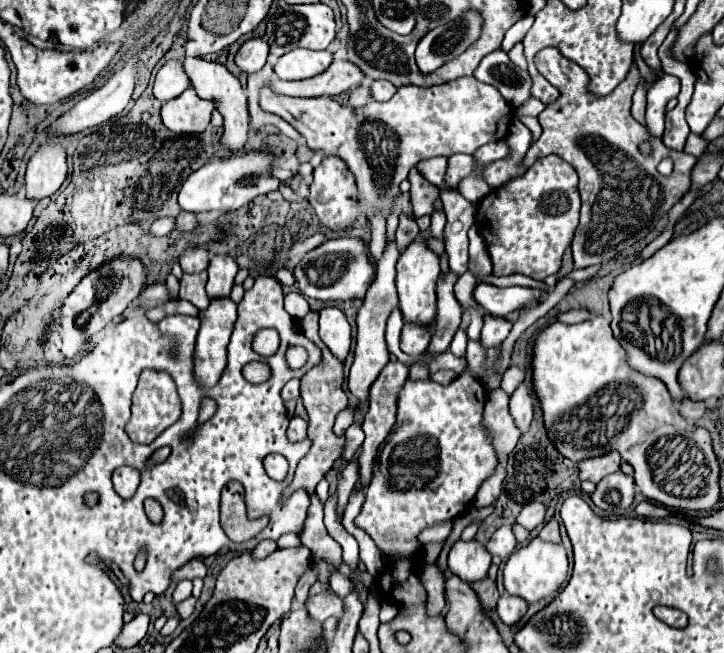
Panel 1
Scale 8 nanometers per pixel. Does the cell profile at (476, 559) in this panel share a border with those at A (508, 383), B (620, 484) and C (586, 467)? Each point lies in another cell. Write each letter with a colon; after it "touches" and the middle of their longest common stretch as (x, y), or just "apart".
A: apart
B: apart
C: apart

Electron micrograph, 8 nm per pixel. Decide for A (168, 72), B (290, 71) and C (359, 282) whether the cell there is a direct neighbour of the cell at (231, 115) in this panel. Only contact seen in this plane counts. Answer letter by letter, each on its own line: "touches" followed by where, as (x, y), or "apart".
A: touches (186, 72)
B: apart
C: apart

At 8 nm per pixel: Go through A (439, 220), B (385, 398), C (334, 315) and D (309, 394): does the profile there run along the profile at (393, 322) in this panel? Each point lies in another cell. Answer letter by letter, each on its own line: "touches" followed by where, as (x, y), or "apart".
A: apart
B: touches (403, 363)
C: apart
D: apart

